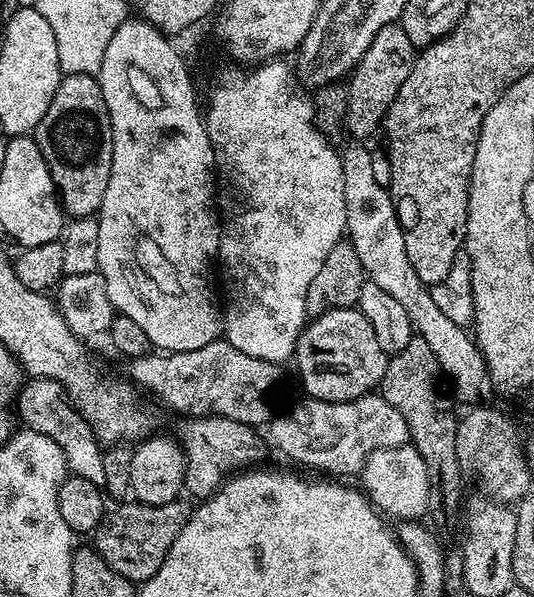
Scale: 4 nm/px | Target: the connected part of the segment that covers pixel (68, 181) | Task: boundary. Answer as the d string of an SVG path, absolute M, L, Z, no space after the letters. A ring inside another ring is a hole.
M89 73L65 74L58 85L56 95L52 95L52 103L48 103L48 111L44 111L44 119L40 119L32 136L52 175L52 183L63 214L70 219L93 218L104 203L104 191L108 191L108 175L112 175L112 123L97 76Z

